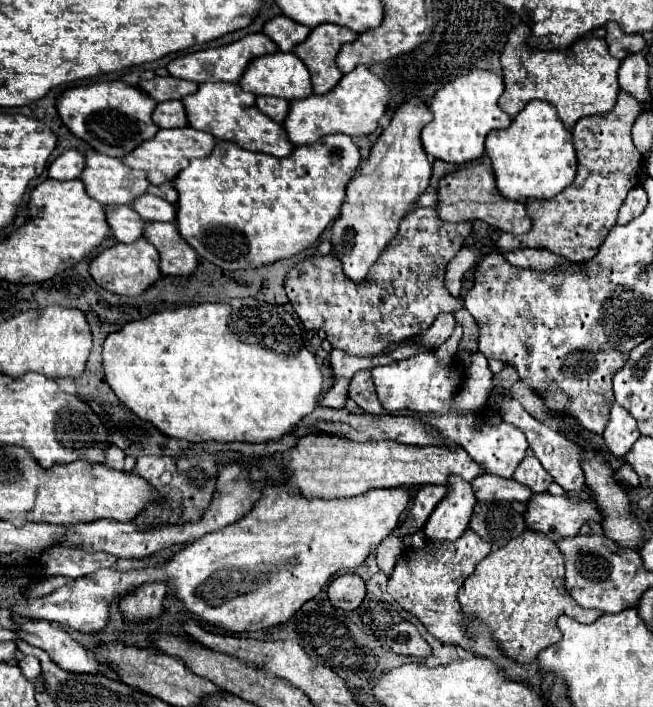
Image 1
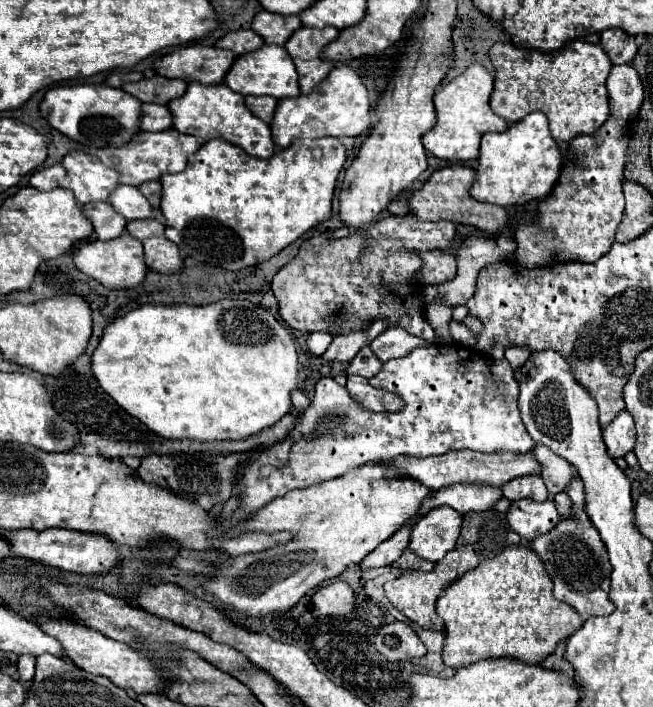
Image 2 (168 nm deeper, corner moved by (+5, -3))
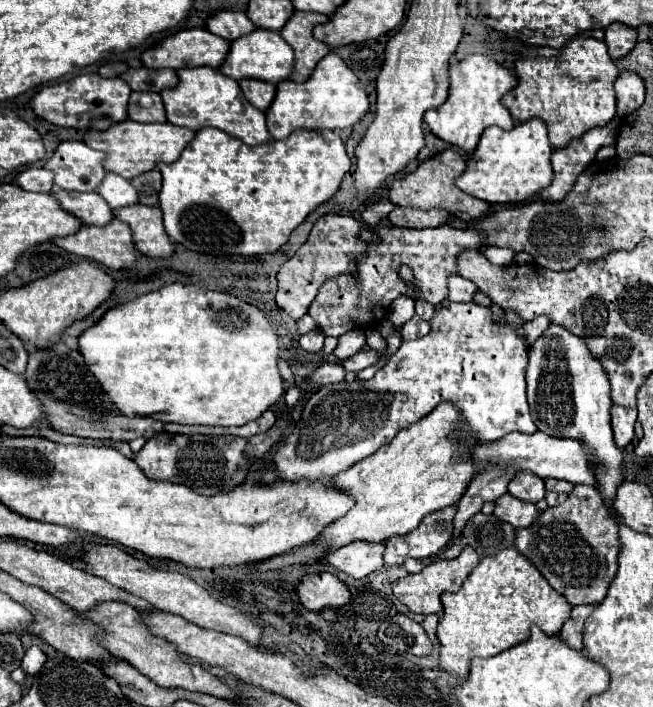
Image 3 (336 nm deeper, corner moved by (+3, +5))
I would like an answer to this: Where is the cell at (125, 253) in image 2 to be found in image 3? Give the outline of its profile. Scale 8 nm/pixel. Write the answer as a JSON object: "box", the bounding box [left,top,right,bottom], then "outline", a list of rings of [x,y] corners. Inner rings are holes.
{"box":[52,218,138,270],"outline":[[[116,218],[104,228],[82,226],[76,234],[54,238],[52,242],[66,252],[102,264],[110,270],[124,270],[136,264],[138,252],[132,240],[132,232],[128,224]]]}

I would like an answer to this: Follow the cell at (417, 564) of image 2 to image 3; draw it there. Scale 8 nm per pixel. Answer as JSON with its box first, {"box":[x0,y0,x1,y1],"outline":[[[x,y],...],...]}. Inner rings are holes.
{"box":[432,514,516,560],"outline":[[[474,514],[472,520],[466,522],[460,538],[454,540],[448,550],[440,552],[440,556],[434,556],[432,560],[448,560],[456,558],[464,546],[472,546],[480,556],[492,556],[504,548],[510,548],[516,540],[516,532],[510,524],[500,522],[494,514]]]}

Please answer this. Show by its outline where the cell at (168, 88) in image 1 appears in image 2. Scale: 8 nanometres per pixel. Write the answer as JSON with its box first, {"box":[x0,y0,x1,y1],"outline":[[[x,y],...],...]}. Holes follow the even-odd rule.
{"box":[122,76,186,104],"outline":[[[152,76],[140,82],[130,82],[124,84],[122,90],[138,98],[140,102],[154,102],[154,104],[168,104],[170,100],[178,98],[186,90],[186,82],[182,80],[172,80],[172,78],[162,78],[162,76]]]}

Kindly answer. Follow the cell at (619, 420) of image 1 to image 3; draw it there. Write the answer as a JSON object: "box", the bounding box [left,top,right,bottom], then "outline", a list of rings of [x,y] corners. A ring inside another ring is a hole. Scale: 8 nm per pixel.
{"box":[612,406,636,448],"outline":[[[612,406],[612,430],[614,442],[618,448],[624,448],[634,438],[634,424],[636,424],[636,410]]]}

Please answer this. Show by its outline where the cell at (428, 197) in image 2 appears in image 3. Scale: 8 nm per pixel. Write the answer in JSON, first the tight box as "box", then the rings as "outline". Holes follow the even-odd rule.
{"box":[388,150,490,222],"outline":[[[444,150],[440,154],[436,154],[434,158],[422,162],[414,172],[410,172],[406,178],[402,180],[394,180],[388,186],[388,198],[396,204],[396,206],[408,206],[408,208],[444,208],[450,214],[466,220],[466,222],[478,222],[482,220],[488,210],[490,204],[484,200],[478,200],[474,196],[468,196],[466,192],[462,192],[454,182],[456,178],[462,174],[462,170],[466,170],[466,160],[460,156],[460,152],[456,150]]]}

